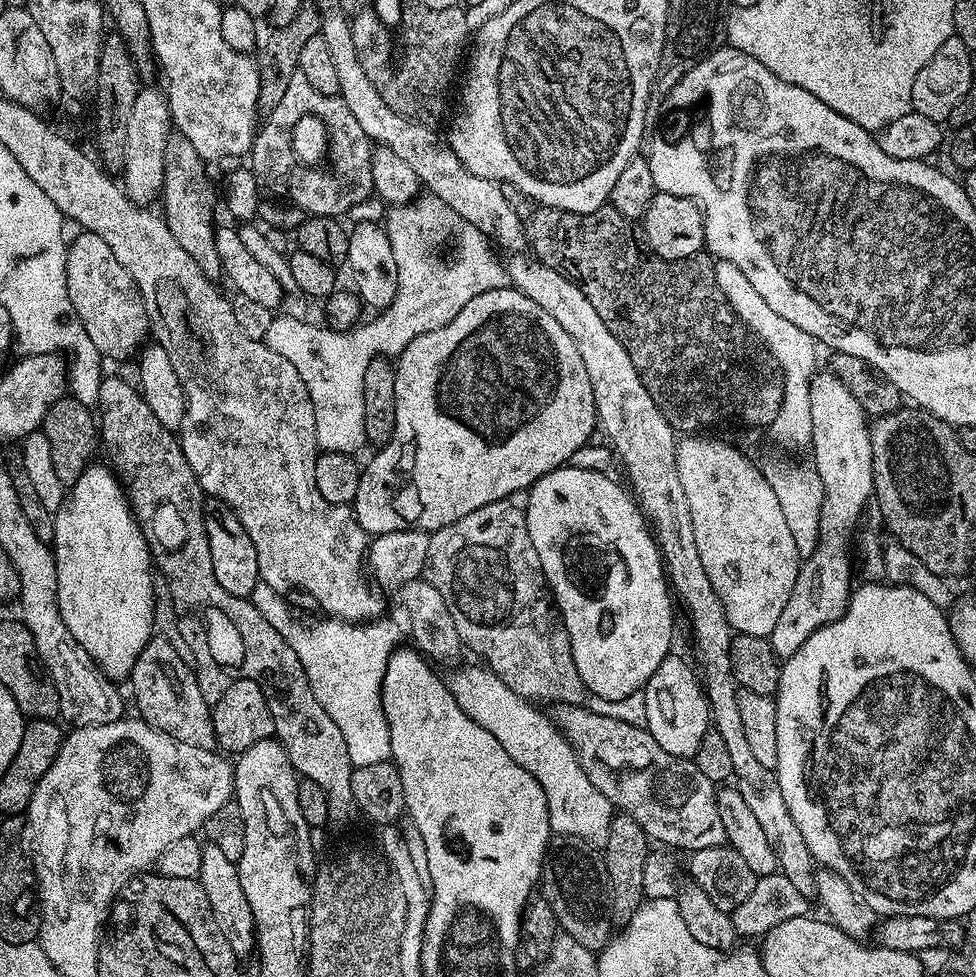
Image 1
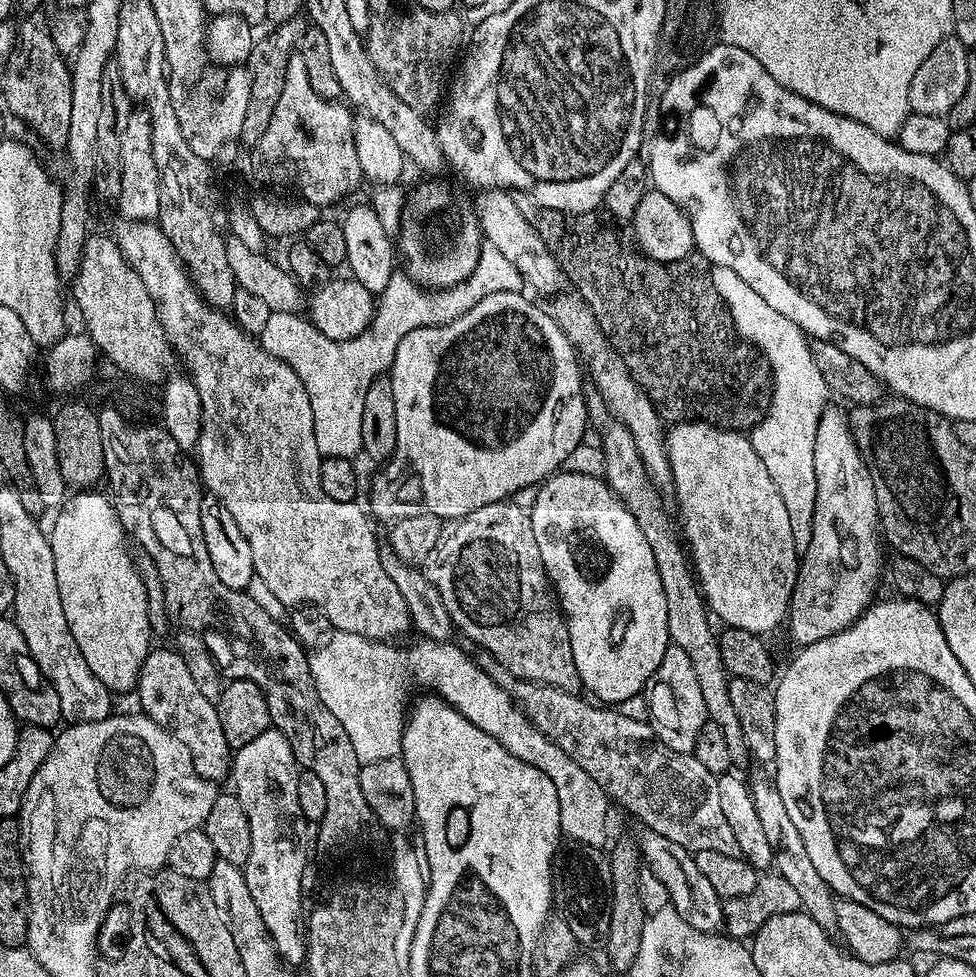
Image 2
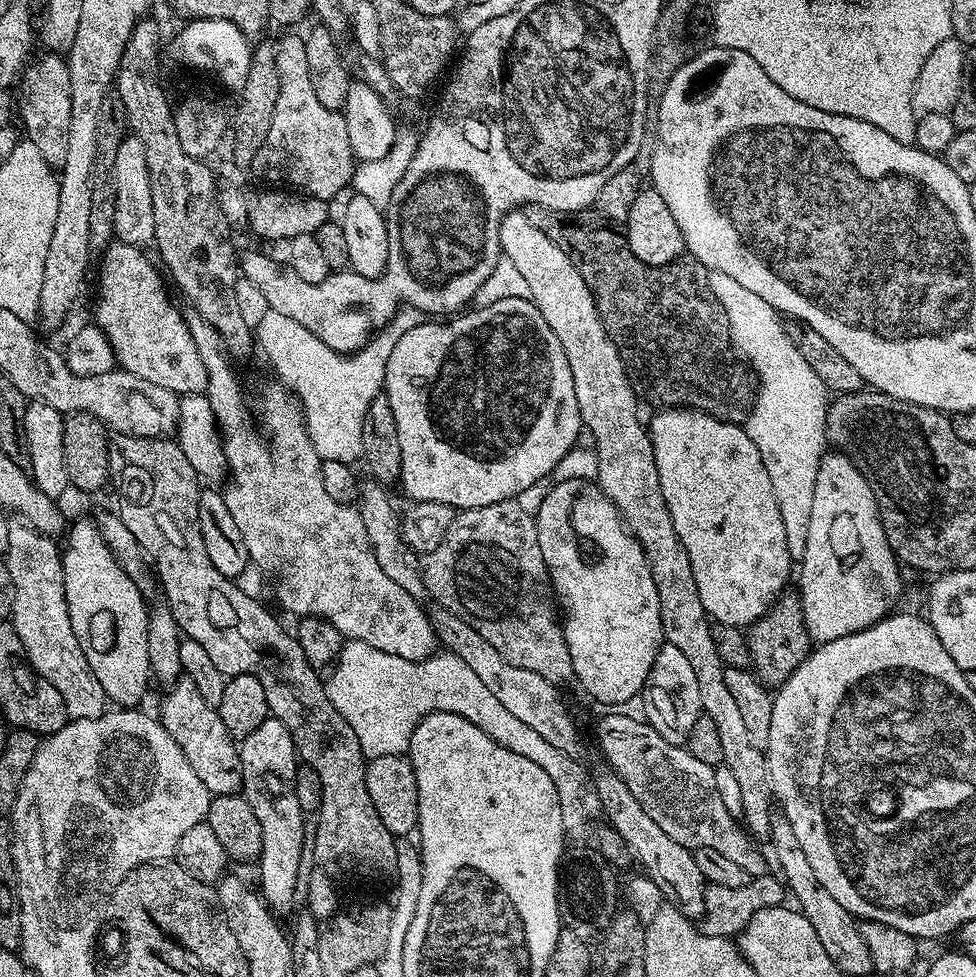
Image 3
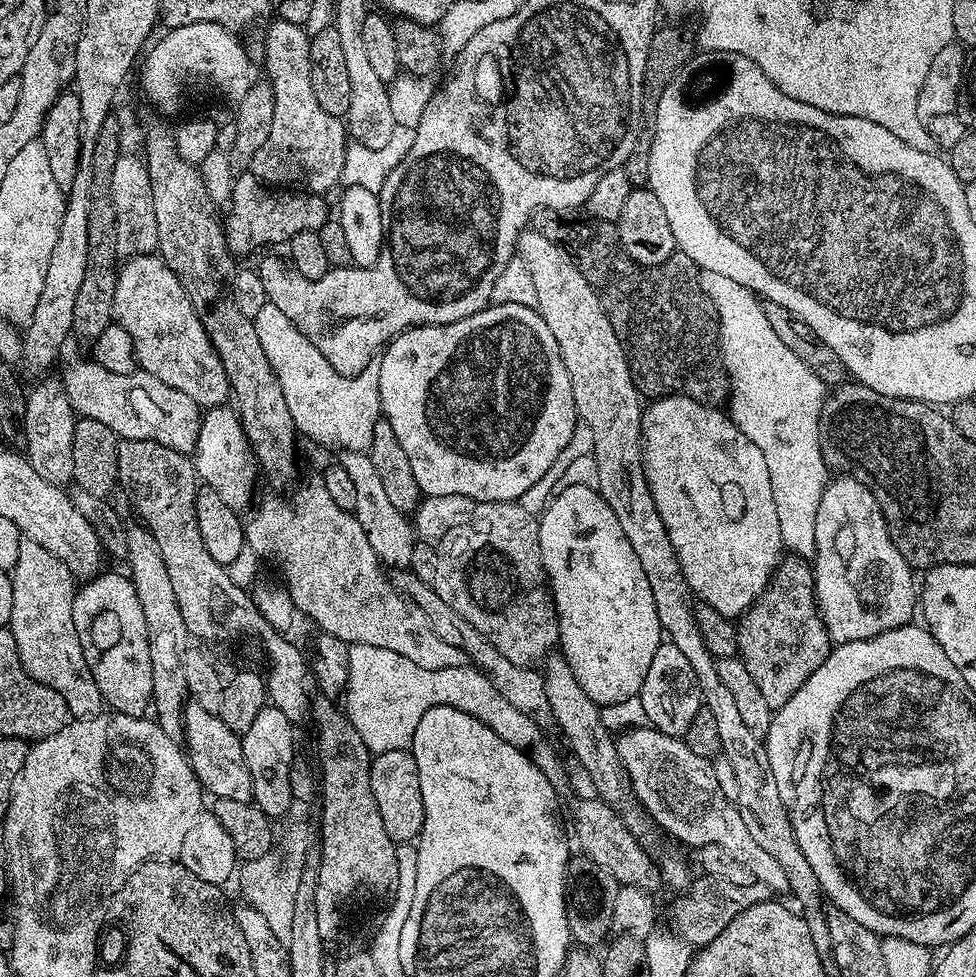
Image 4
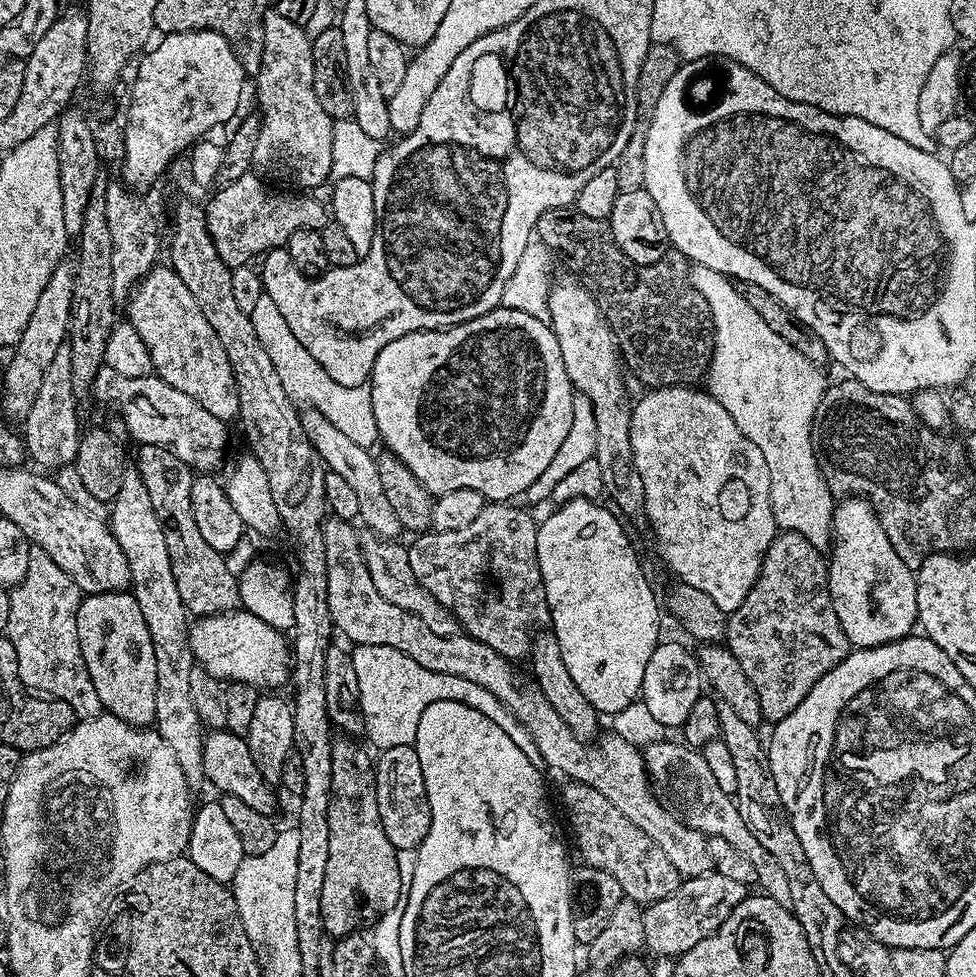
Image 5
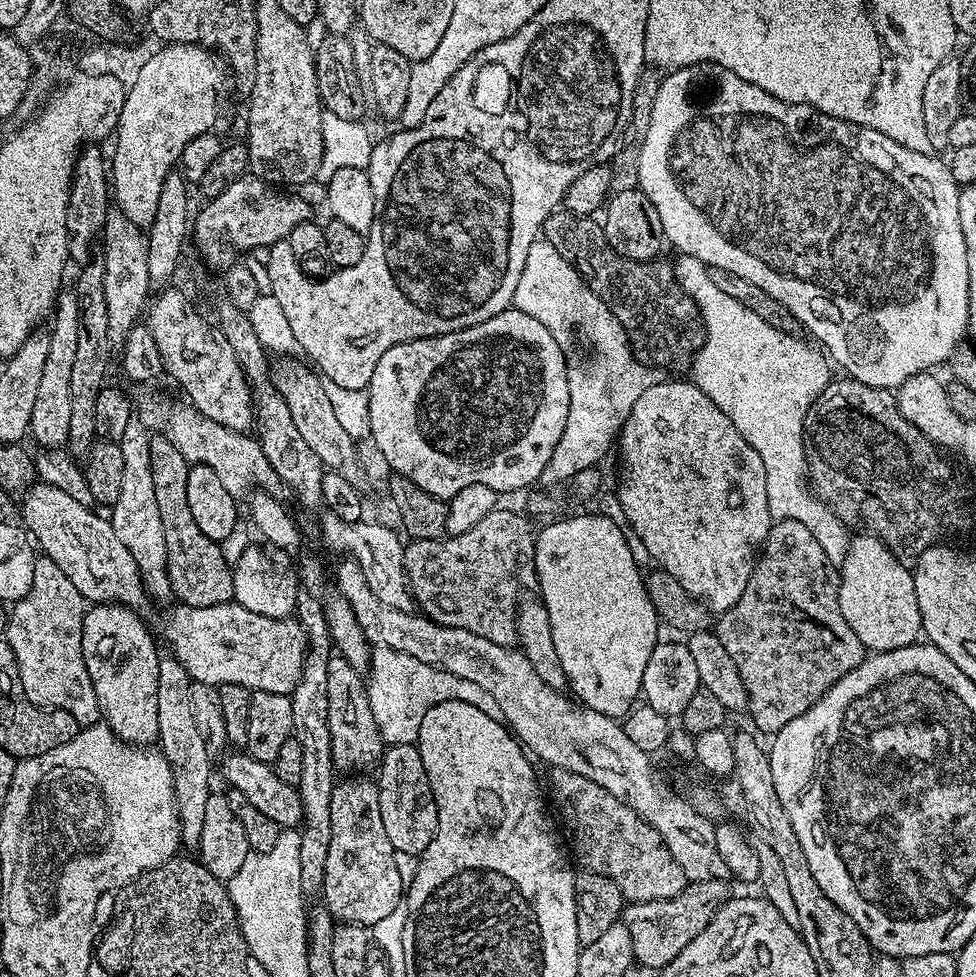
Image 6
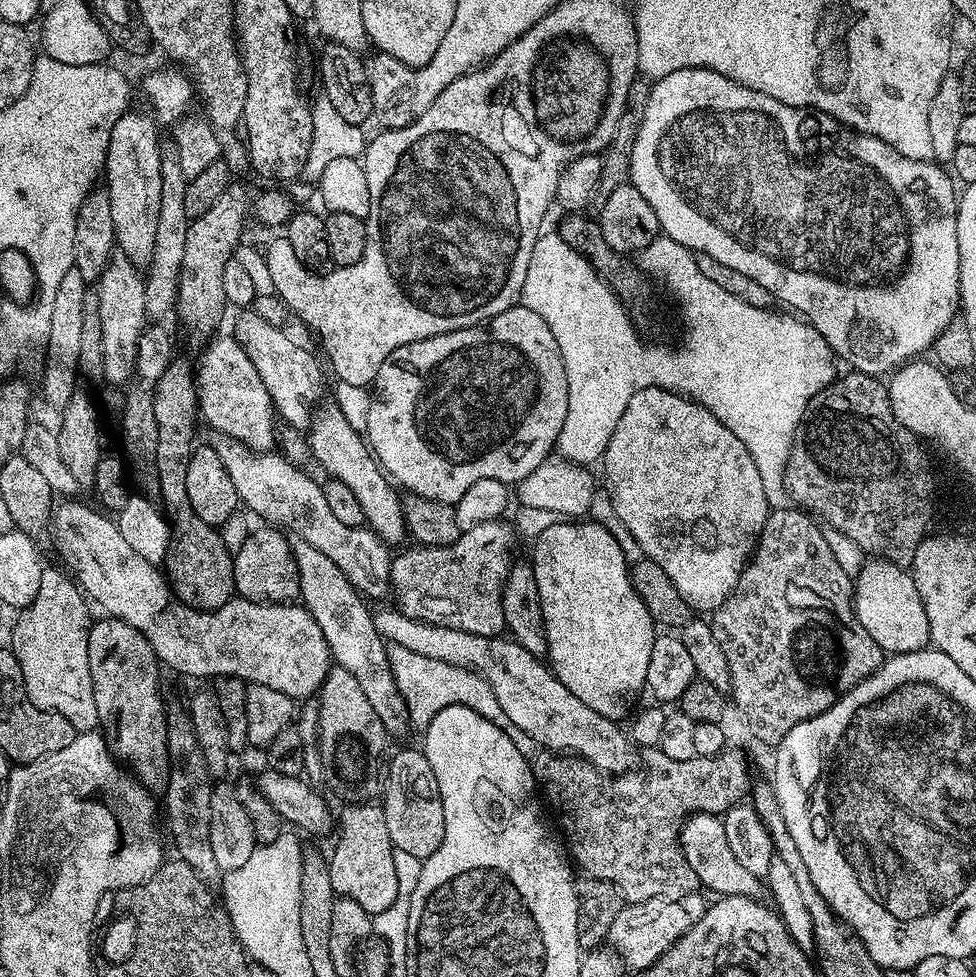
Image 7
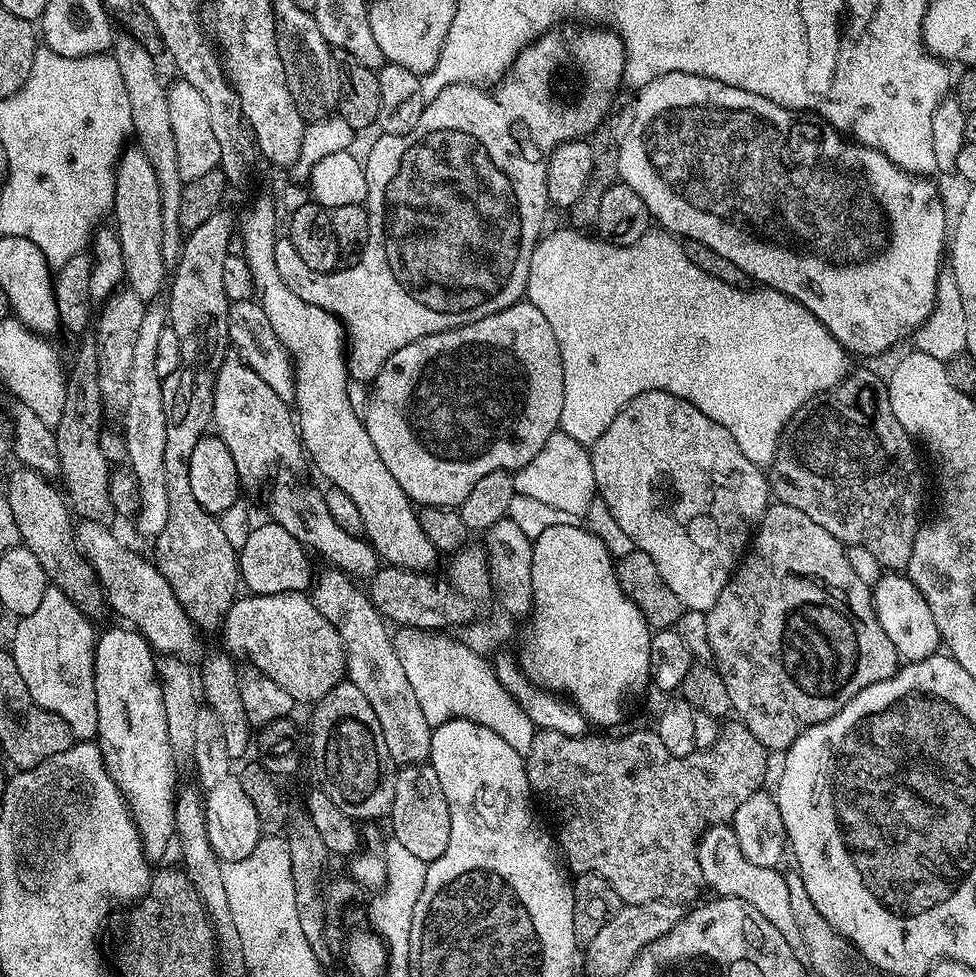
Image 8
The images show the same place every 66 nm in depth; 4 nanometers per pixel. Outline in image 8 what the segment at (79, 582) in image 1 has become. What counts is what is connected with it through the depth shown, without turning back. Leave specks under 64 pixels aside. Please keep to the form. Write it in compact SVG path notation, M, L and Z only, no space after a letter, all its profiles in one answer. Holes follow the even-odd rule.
M128 626L108 628L96 637L94 694L98 702L98 730L94 743L100 748L110 778L120 787L132 821L140 835L144 854L156 862L164 856L176 835L176 763L170 730L166 730L166 706L162 706L157 657L139 632Z

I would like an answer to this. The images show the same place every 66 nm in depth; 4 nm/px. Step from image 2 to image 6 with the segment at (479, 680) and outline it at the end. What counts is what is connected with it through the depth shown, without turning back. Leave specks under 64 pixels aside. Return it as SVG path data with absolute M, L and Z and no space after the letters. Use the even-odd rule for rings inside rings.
M390 646L372 648L372 661L368 664L366 683L374 722L378 724L380 737L388 746L416 744L420 735L420 723L422 718L426 718L426 710L430 710L430 706L438 706L438 702L470 702L470 706L478 706L478 710L482 710L482 714L490 714L490 718L499 721L504 718L502 710L498 710L498 702L494 702L494 698L490 698L490 694L482 690L482 686L477 686L475 682L466 682L466 678L458 678L458 674L450 674L426 662L418 662L418 658L410 658L410 654L390 650Z

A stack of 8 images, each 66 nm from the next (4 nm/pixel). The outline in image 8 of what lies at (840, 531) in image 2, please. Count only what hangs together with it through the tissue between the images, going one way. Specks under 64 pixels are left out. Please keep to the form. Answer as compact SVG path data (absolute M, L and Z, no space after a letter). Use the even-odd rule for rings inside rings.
M896 570L881 575L872 588L872 609L876 612L882 630L886 630L886 638L894 642L894 650L898 650L898 654L905 661L925 660L941 651L938 622L934 622L934 614L930 614L926 598L922 598L918 586L914 586L908 575Z

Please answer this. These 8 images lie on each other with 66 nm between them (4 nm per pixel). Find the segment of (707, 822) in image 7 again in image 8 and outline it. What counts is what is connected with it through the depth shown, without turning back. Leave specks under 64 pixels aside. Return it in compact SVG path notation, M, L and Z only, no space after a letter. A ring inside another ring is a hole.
M731 823L713 824L712 827L705 828L700 835L700 841L696 843L696 857L705 885L709 889L712 887L716 896L742 898L742 902L750 902L750 906L754 906L754 910L758 910L758 914L762 914L766 922L772 923L774 930L778 930L778 934L782 934L787 940L799 941L800 935L794 926L794 913L790 910L790 890L786 890L784 872L766 866L754 866L754 862L750 862L750 858L742 854L742 846L738 846L738 838L734 834Z

